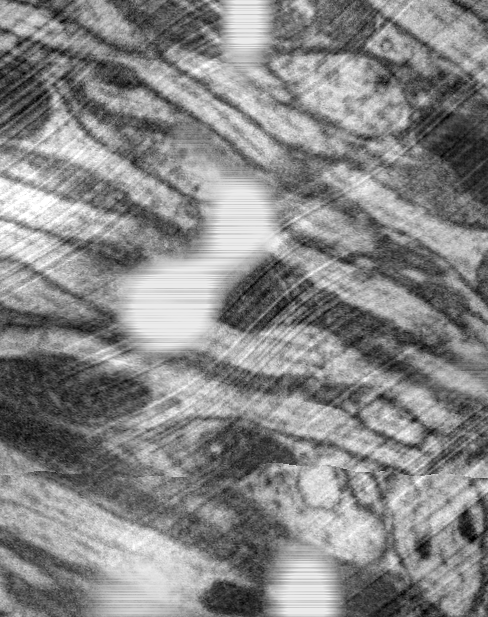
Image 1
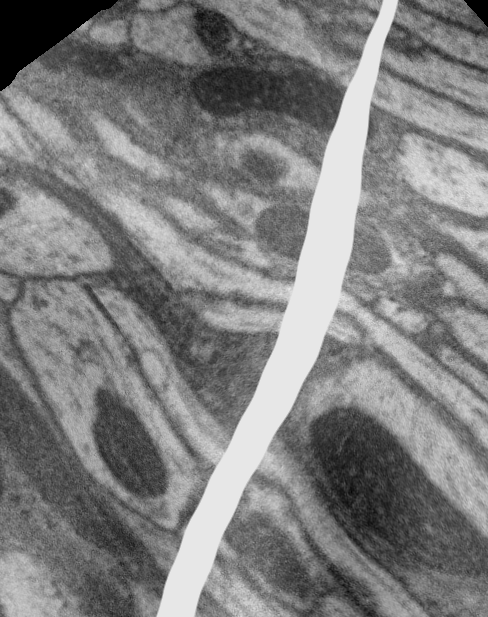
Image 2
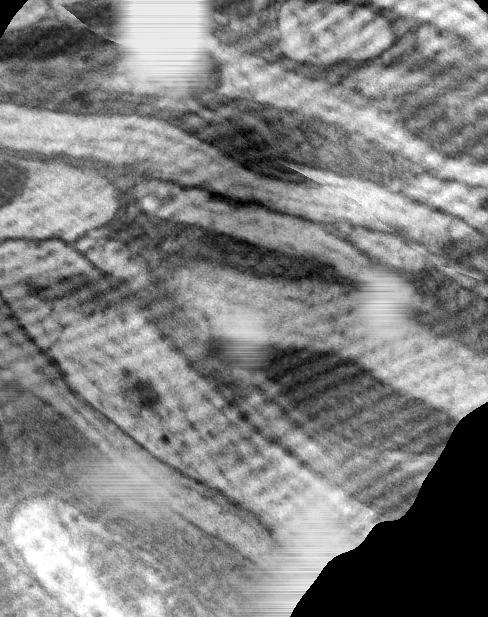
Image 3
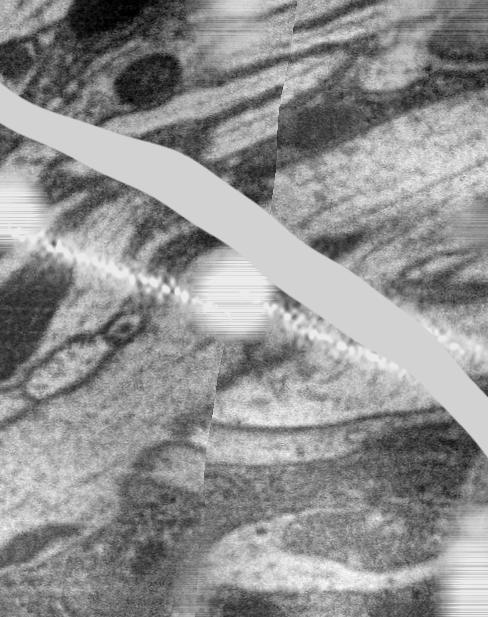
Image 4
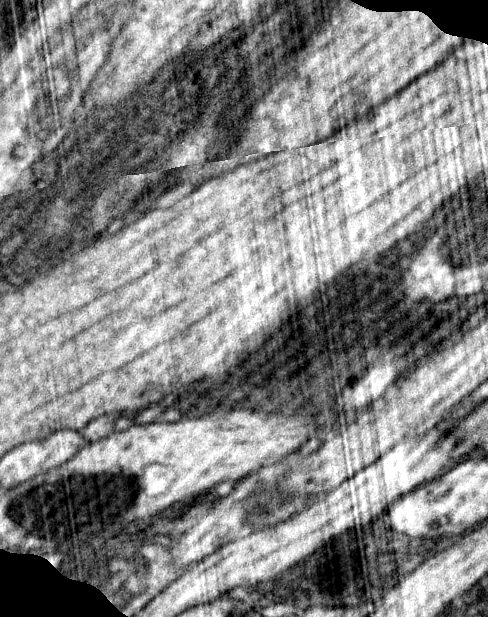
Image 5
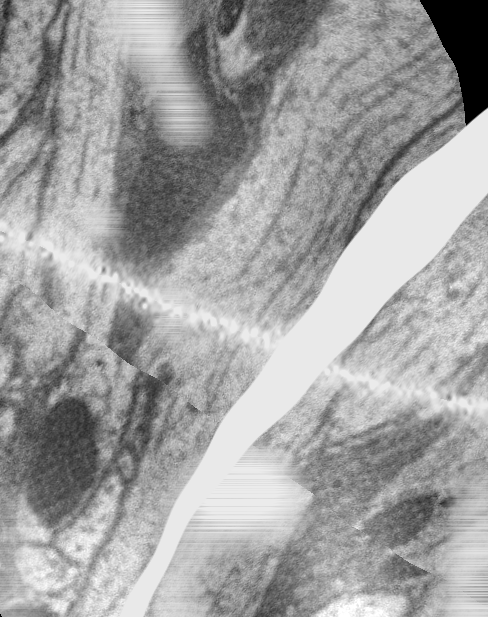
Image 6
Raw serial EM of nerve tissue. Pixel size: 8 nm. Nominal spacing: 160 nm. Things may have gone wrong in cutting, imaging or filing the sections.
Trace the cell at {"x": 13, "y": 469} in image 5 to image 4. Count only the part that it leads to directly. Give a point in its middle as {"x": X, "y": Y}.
{"x": 76, "y": 363}

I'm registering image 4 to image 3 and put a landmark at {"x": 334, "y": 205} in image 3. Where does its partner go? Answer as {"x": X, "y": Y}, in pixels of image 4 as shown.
{"x": 302, "y": 78}

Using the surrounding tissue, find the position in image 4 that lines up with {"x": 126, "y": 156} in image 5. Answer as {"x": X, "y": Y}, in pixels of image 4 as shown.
{"x": 321, "y": 448}

